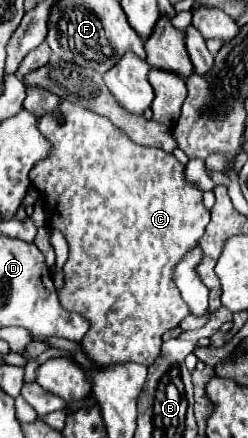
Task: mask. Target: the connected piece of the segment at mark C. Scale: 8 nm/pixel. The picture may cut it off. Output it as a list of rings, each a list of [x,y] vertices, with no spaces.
[[[62,101],[60,105],[60,111],[64,113],[64,123],[60,125],[56,121],[54,115],[44,115],[40,117],[38,121],[38,129],[40,133],[50,141],[52,149],[48,153],[48,157],[40,163],[36,163],[30,171],[30,179],[32,179],[32,185],[42,191],[46,195],[46,225],[48,227],[56,227],[64,233],[66,241],[68,241],[68,247],[70,247],[70,255],[68,255],[68,261],[64,265],[64,289],[58,291],[58,297],[60,297],[60,305],[72,313],[78,313],[82,315],[88,323],[90,323],[90,329],[88,333],[82,337],[80,345],[82,345],[82,351],[84,355],[96,363],[96,365],[106,365],[106,363],[122,363],[122,361],[136,361],[136,363],[142,363],[142,365],[152,365],[160,351],[162,351],[162,335],[174,327],[180,325],[180,321],[184,317],[190,315],[190,309],[188,305],[184,303],[178,287],[174,285],[172,281],[172,267],[174,263],[178,263],[178,259],[186,253],[186,249],[194,247],[198,243],[198,239],[202,237],[204,233],[204,227],[206,223],[210,221],[210,213],[204,209],[202,205],[202,191],[196,189],[196,187],[190,187],[188,183],[184,183],[182,179],[182,165],[180,161],[170,155],[170,153],[164,153],[162,149],[154,149],[154,147],[142,147],[138,143],[134,143],[126,133],[122,133],[118,127],[114,127],[110,123],[110,119],[94,113],[94,111],[88,111],[88,109],[82,109],[74,103],[68,103],[68,101]]]

